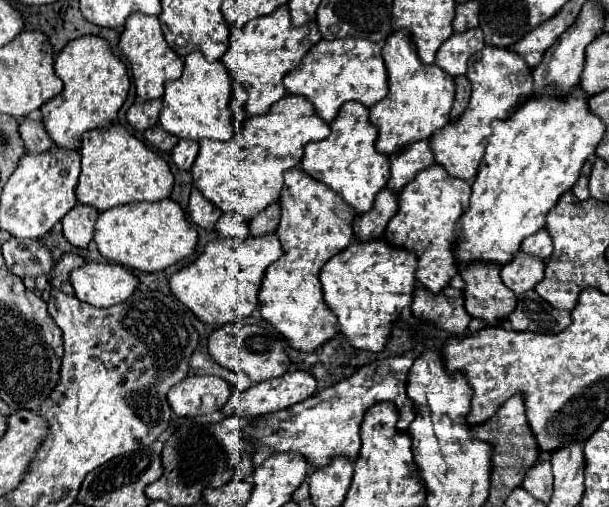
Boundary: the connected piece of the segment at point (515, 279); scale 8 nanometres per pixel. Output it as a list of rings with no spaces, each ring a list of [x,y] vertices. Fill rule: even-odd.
[[[518,252],[510,262],[506,262],[502,266],[500,276],[502,276],[502,282],[514,294],[522,294],[522,292],[534,288],[544,278],[544,268],[546,268],[544,260]]]

